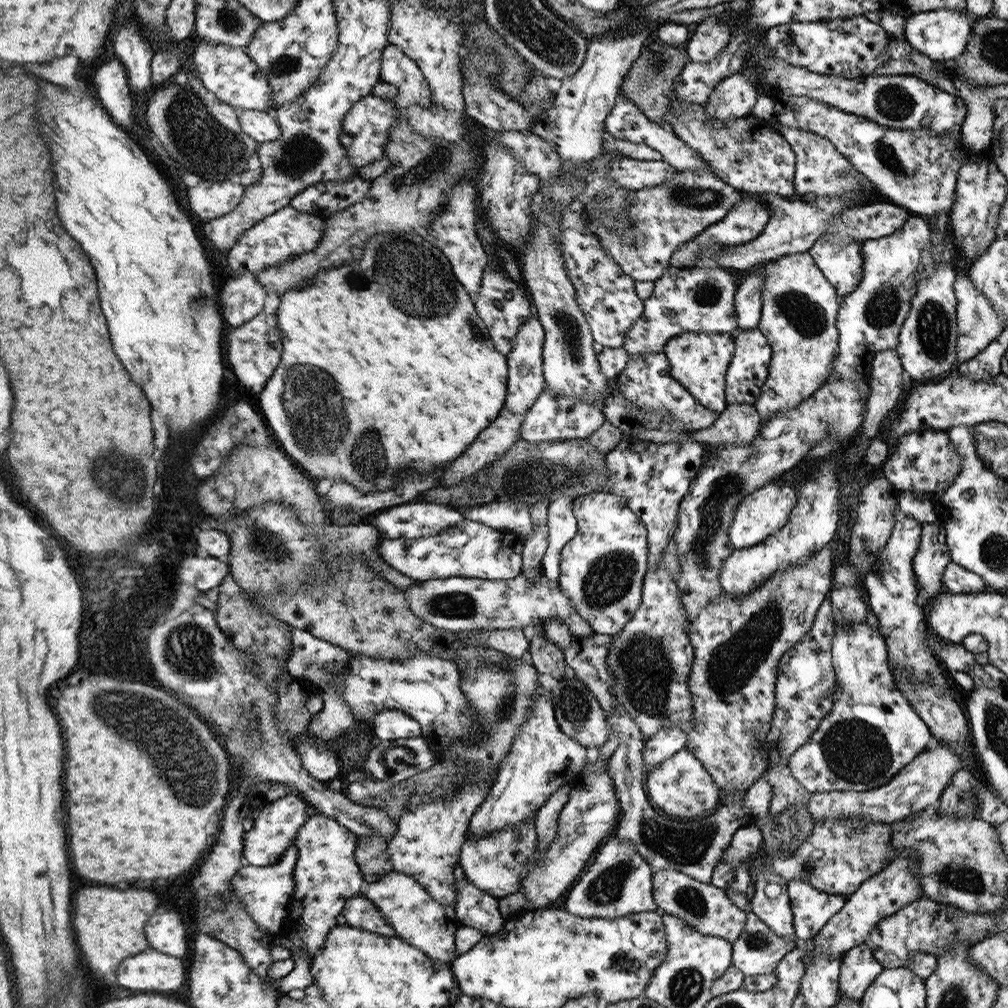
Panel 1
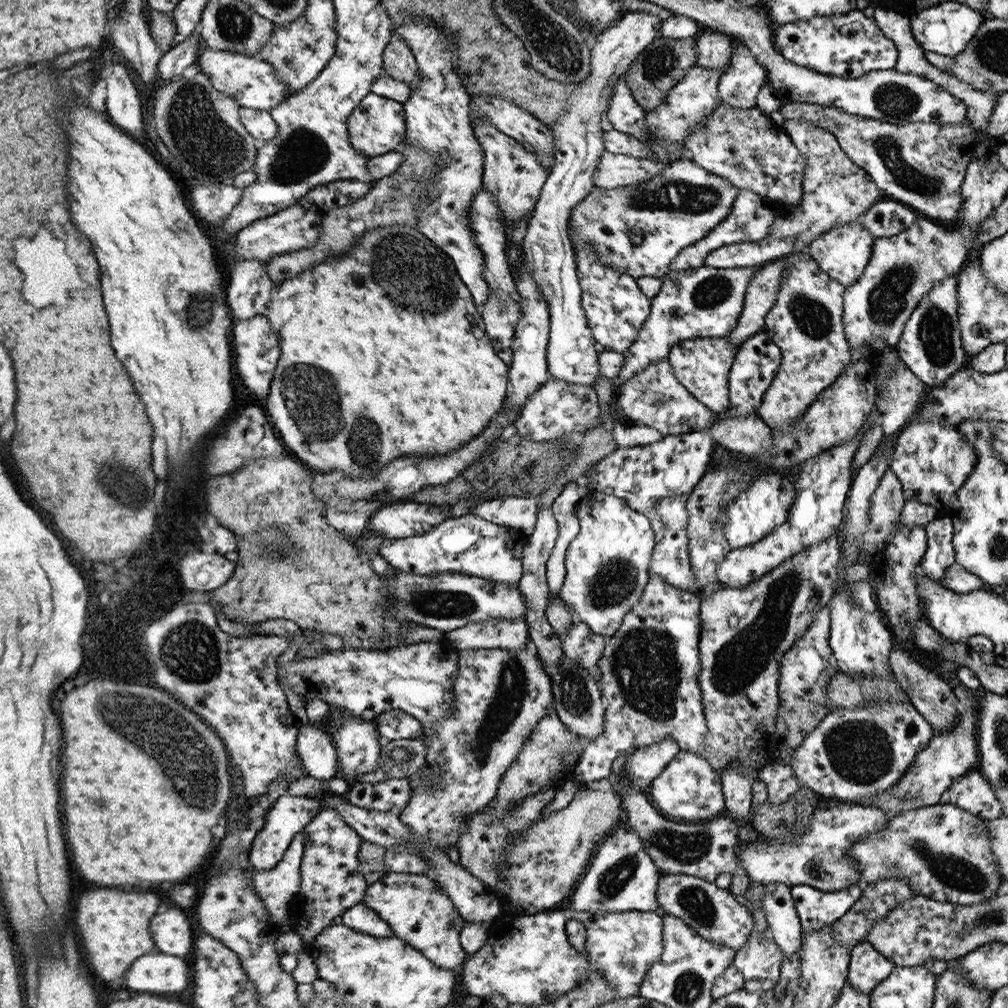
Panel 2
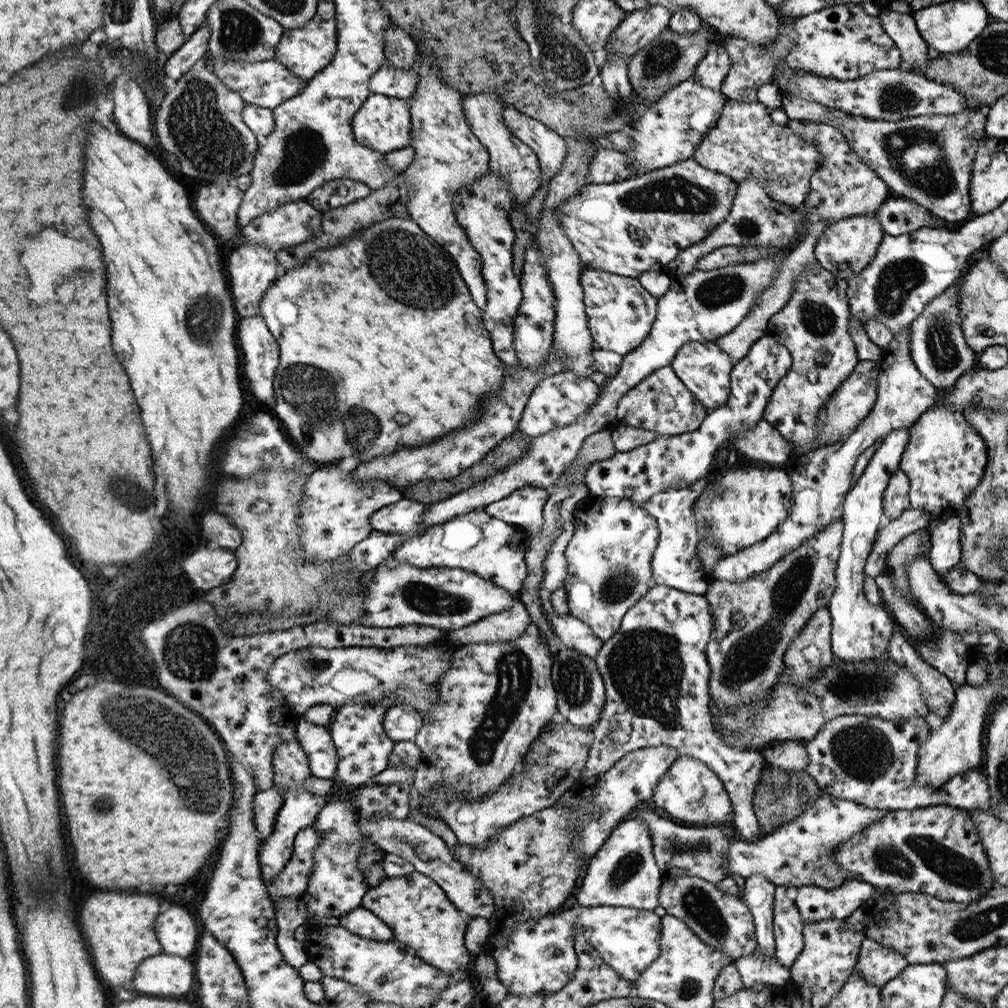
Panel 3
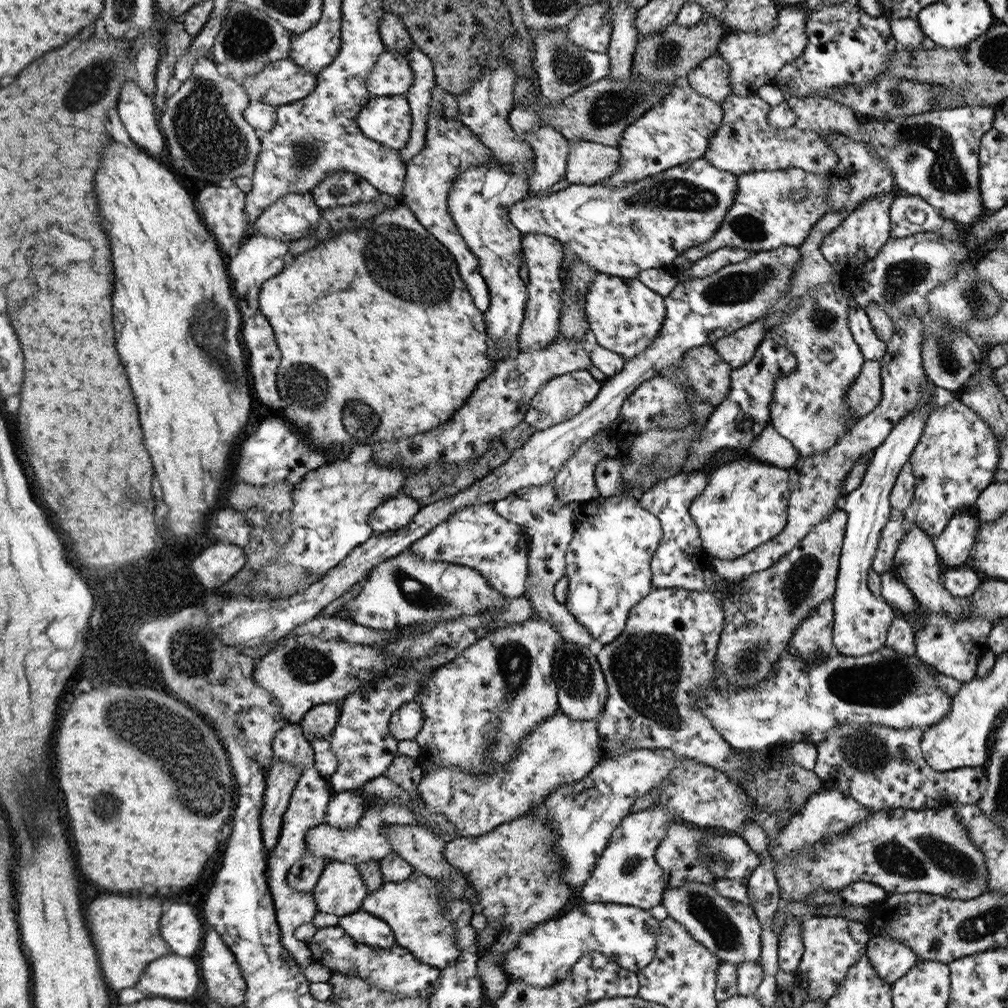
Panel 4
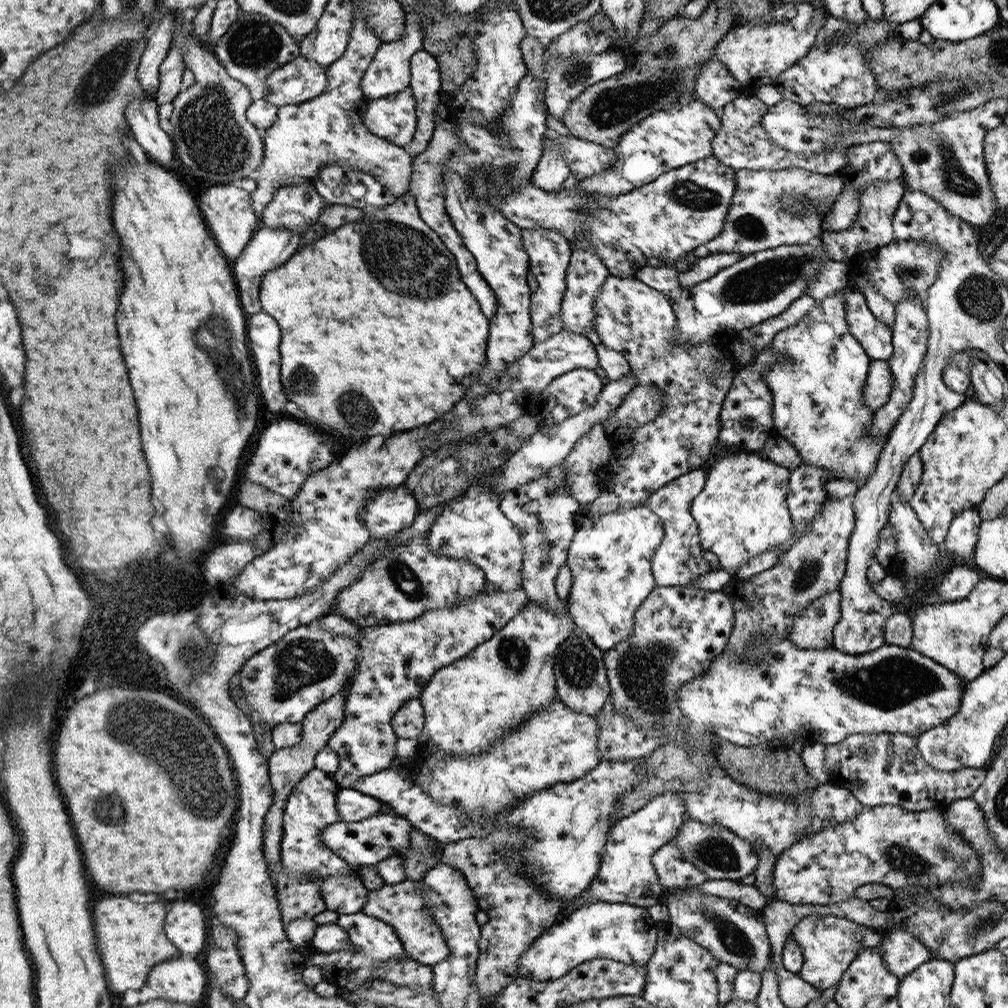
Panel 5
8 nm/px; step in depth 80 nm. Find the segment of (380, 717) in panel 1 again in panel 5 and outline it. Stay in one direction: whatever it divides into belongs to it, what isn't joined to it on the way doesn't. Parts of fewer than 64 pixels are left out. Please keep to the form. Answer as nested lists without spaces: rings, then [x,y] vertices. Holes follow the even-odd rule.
[[[420,697],[407,700],[397,710],[392,723],[399,739],[417,739],[425,724],[425,707]]]

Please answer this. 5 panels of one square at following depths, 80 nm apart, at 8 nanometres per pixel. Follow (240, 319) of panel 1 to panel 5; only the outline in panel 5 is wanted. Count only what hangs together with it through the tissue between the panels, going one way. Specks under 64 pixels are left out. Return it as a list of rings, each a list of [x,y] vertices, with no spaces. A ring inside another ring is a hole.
[[[262,226],[253,234],[244,247],[243,253],[234,262],[234,278],[238,280],[238,294],[240,294],[240,286],[242,286],[241,304],[245,306],[247,314],[253,315],[262,311],[259,293],[264,275],[282,267],[301,248],[300,237],[305,233],[306,230],[291,232],[289,228]]]

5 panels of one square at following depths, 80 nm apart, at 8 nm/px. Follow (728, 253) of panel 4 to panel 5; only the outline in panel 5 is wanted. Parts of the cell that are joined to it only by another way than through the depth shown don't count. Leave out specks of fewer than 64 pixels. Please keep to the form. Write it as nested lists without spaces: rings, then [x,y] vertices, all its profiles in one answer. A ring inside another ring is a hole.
[[[725,252],[709,254],[708,257],[699,258],[698,262],[692,266],[692,270],[679,274],[679,289],[705,282],[708,278],[716,276],[724,268],[736,264],[742,257],[743,254],[740,253]]]

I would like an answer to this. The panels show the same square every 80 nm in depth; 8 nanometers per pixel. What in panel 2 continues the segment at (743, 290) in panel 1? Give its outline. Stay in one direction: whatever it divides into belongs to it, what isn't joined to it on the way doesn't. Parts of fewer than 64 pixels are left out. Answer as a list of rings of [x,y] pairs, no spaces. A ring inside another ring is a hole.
[[[784,257],[765,264],[764,268],[752,278],[744,296],[744,310],[732,333],[726,336],[735,348],[740,348],[746,340],[763,333],[765,318],[776,306],[774,302],[780,292],[780,280],[782,280],[784,270],[788,268],[786,262],[788,260]]]

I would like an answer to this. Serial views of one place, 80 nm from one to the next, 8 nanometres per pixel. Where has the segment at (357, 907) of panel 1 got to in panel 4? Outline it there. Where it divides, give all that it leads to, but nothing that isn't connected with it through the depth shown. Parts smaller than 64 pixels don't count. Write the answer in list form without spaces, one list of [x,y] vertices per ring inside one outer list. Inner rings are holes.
[[[364,909],[340,916],[339,925],[354,940],[377,949],[389,949],[397,944],[392,927]]]

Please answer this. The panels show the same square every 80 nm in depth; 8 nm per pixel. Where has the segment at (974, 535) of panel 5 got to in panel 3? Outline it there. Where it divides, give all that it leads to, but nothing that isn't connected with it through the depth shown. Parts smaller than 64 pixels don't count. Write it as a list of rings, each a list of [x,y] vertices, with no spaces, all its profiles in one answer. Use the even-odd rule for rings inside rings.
[[[962,516],[947,518],[929,531],[930,544],[928,545],[929,561],[934,570],[943,576],[961,561]]]

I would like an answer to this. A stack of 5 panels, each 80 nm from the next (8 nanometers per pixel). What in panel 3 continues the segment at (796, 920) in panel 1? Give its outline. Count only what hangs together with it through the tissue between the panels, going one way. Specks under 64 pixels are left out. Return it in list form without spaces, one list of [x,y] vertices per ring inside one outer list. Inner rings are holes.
[[[847,880],[842,886],[826,891],[816,886],[804,886],[793,891],[795,905],[804,920],[820,922],[827,918],[845,919],[876,892],[873,885]]]

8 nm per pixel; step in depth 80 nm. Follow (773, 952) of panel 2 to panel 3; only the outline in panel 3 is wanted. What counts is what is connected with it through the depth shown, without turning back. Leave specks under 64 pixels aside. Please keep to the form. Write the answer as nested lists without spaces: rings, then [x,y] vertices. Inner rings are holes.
[[[759,946],[752,954],[741,956],[734,963],[740,973],[743,989],[758,983],[780,989],[780,986],[792,981],[790,969],[782,966],[775,956],[767,959]]]

